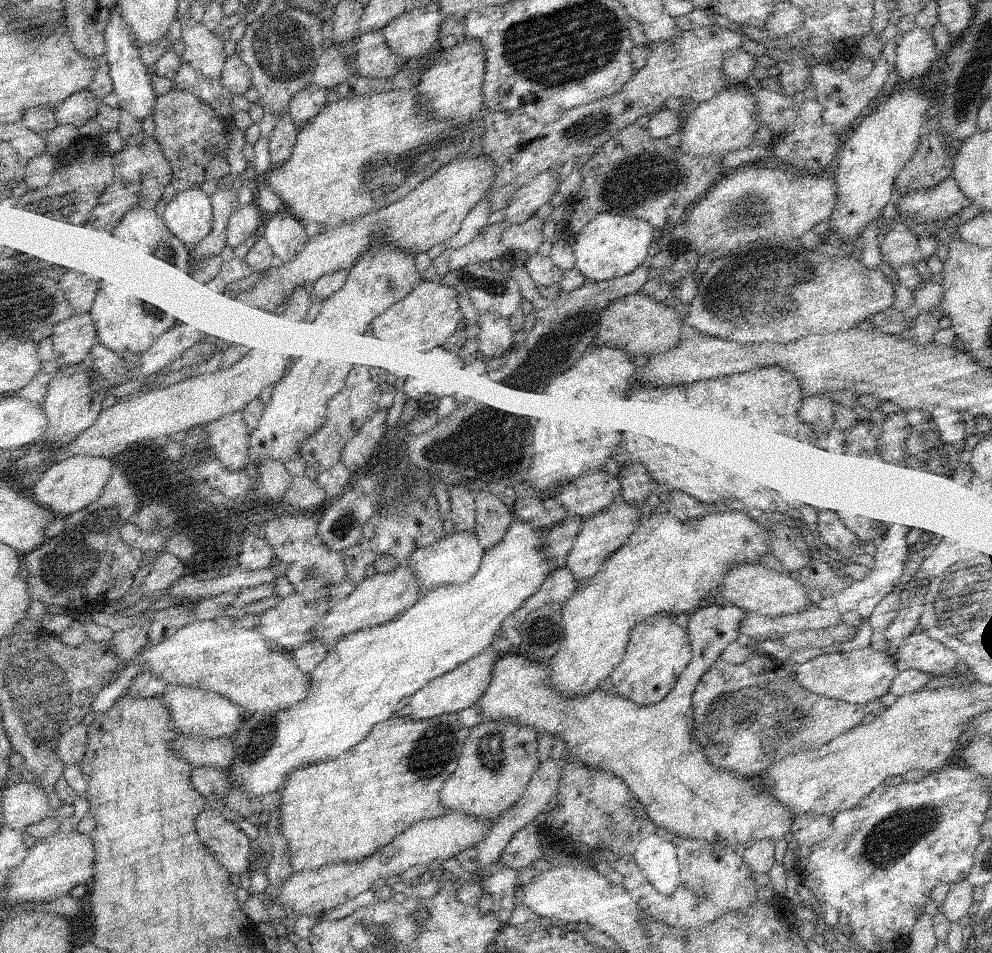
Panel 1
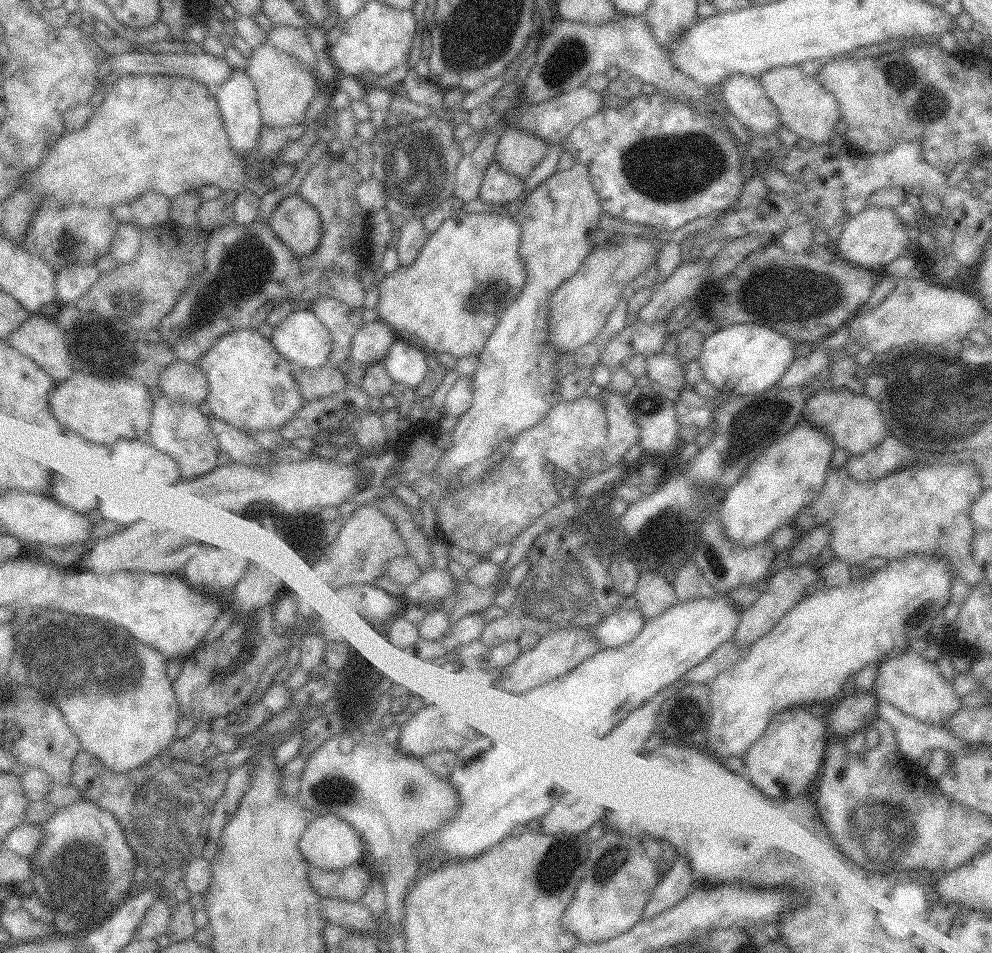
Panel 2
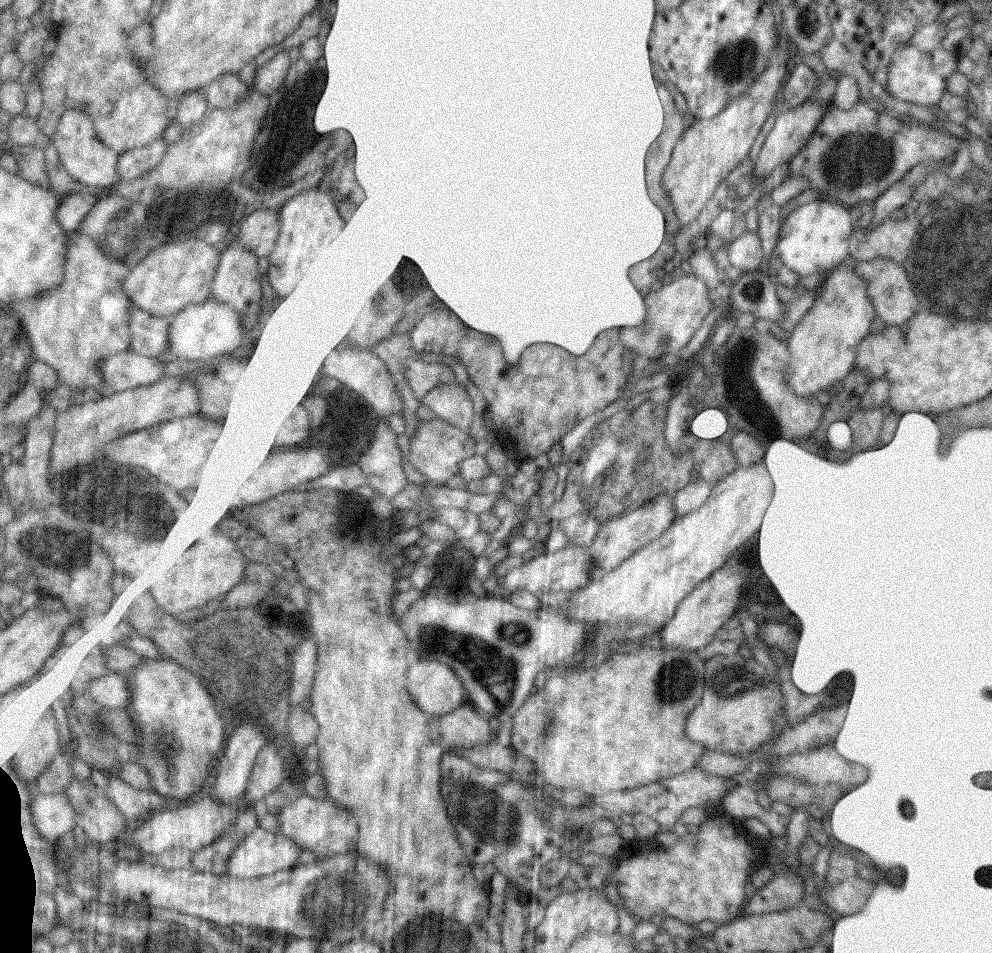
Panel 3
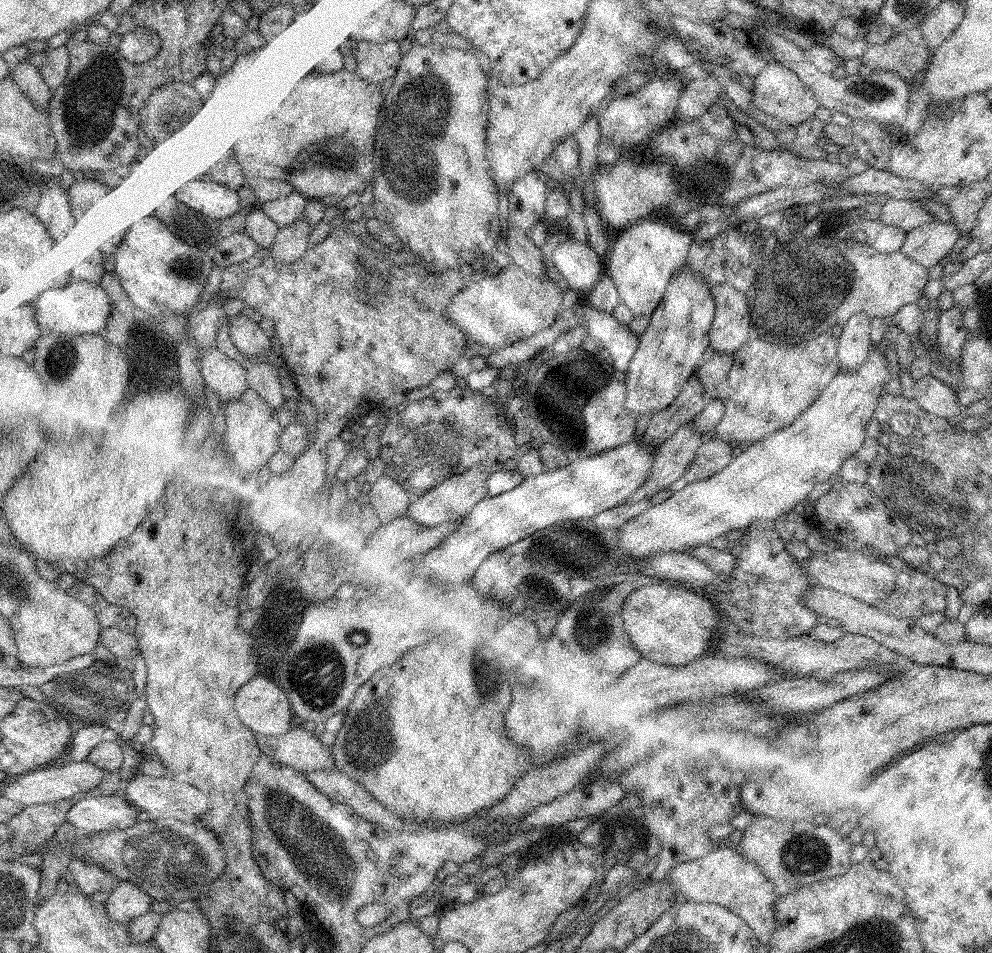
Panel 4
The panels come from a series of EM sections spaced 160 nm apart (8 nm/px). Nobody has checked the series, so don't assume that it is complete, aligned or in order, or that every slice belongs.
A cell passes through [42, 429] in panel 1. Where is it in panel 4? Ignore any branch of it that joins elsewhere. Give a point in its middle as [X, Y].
[81, 308]

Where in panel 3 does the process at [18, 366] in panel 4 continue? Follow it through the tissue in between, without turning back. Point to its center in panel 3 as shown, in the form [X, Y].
[129, 371]

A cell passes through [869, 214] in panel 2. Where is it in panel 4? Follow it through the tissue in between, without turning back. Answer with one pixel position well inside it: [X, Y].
[779, 93]

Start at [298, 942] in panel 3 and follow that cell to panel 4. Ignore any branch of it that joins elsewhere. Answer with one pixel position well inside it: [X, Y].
[129, 901]

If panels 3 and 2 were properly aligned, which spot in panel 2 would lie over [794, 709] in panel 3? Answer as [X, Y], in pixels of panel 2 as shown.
[674, 874]

